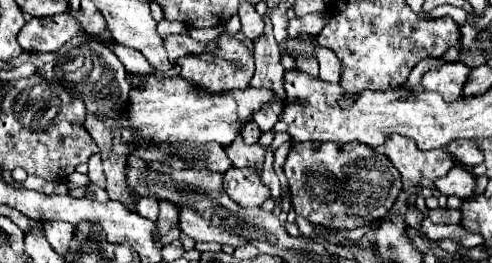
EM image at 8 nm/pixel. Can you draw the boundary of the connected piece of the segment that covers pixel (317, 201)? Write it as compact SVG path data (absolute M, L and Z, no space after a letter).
M293 143L283 165L289 181L291 205L295 213L327 229L355 229L371 225L391 211L401 193L401 175L393 163L361 143Z

